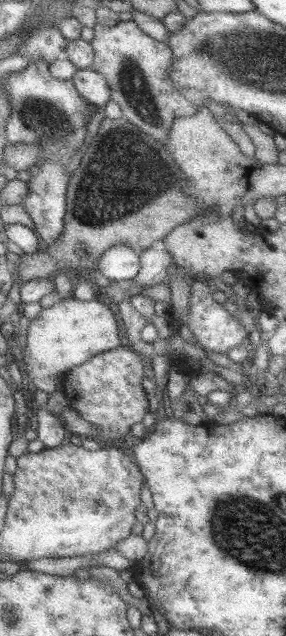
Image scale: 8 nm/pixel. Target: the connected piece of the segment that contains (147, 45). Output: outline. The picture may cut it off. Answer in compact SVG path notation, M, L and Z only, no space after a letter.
M132 19L126 21L118 21L112 26L102 26L96 23L93 26L93 37L89 40L92 50L95 53L94 62L91 69L103 76L106 81L106 86L110 89L109 100L113 100L121 108L122 117L128 119L128 122L134 123L139 127L140 131L149 134L155 141L165 144L167 132L172 121L176 117L183 117L194 114L201 110L200 106L192 104L186 100L170 82L170 79L165 75L171 50L164 42L160 42L147 34L144 34L132 22Z

